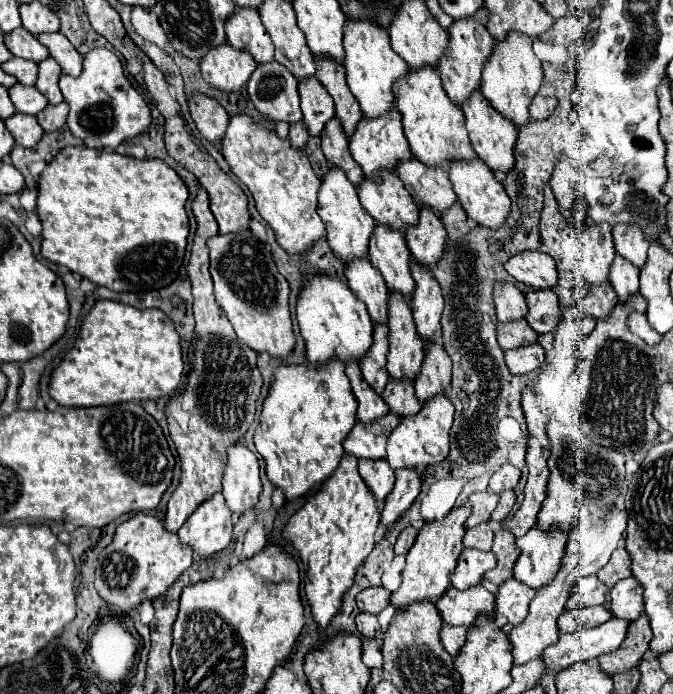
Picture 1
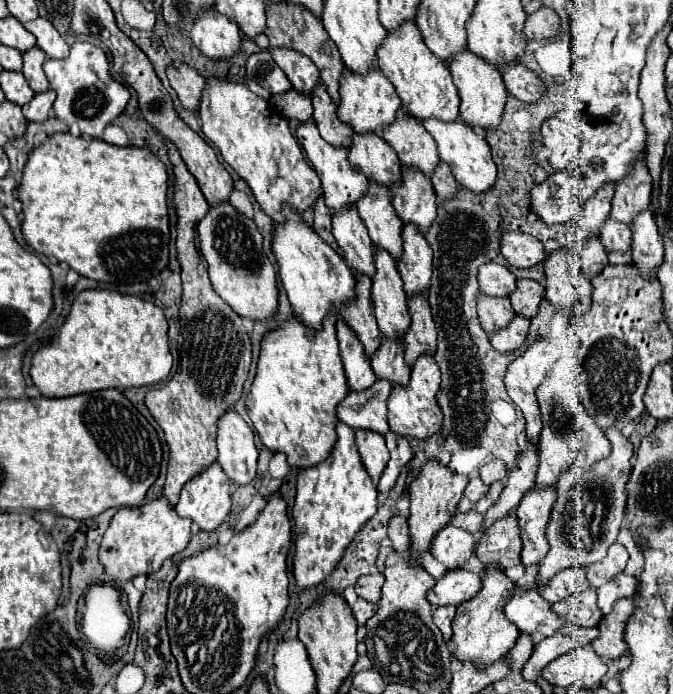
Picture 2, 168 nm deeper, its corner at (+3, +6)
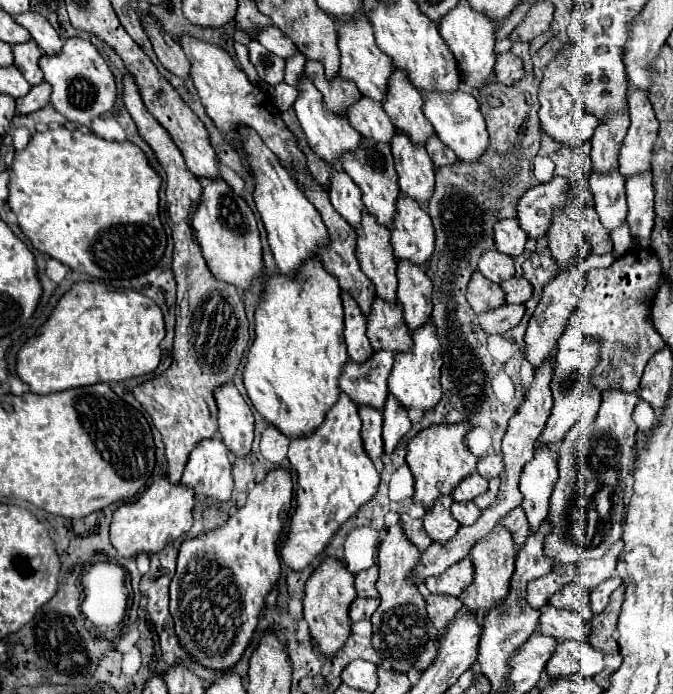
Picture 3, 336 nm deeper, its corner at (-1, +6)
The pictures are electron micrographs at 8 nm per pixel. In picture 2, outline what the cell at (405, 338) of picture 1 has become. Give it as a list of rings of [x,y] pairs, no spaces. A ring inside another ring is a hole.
[[[376,246],[372,258],[376,266],[372,276],[372,304],[378,328],[388,338],[404,338],[410,326],[410,314],[406,310],[406,294],[396,270],[396,260],[388,250]]]

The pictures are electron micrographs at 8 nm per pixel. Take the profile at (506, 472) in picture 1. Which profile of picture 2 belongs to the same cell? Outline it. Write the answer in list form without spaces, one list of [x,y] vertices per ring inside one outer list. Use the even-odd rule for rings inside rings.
[[[490,460],[486,462],[482,468],[480,468],[480,478],[486,482],[486,484],[492,484],[496,480],[504,480],[504,474],[506,474],[506,464],[500,462],[500,460]]]

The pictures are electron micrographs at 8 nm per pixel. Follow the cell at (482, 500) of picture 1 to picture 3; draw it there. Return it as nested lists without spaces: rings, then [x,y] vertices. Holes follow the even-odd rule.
[[[472,472],[472,476],[464,478],[464,482],[460,482],[460,486],[456,486],[456,490],[452,492],[454,502],[468,502],[474,500],[476,496],[484,494],[484,490],[488,490],[488,480],[482,478],[478,472]]]

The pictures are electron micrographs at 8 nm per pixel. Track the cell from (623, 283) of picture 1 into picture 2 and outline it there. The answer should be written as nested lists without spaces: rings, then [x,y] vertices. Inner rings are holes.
[[[610,214],[606,216],[604,220],[604,226],[600,226],[600,232],[598,232],[598,238],[600,242],[606,246],[608,252],[614,252],[614,250],[628,250],[630,248],[630,228],[622,222],[618,222],[616,218],[612,218]]]

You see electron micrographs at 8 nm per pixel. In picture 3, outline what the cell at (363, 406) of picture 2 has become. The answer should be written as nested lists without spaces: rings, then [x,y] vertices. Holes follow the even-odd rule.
[[[374,352],[364,364],[346,362],[340,376],[340,390],[352,398],[356,406],[372,406],[384,410],[388,398],[388,374],[392,372],[394,356],[390,352]]]

